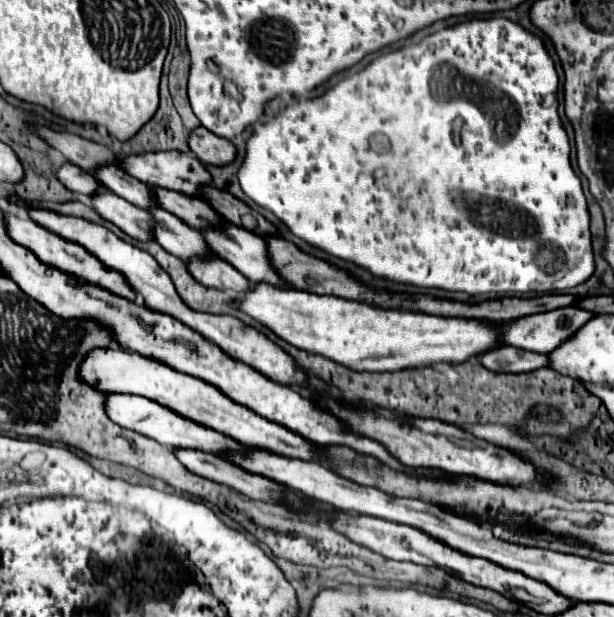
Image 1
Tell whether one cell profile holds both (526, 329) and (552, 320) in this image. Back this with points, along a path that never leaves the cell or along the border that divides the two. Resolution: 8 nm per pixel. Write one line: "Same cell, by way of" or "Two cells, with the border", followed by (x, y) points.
Same cell, by way of (526, 327)

